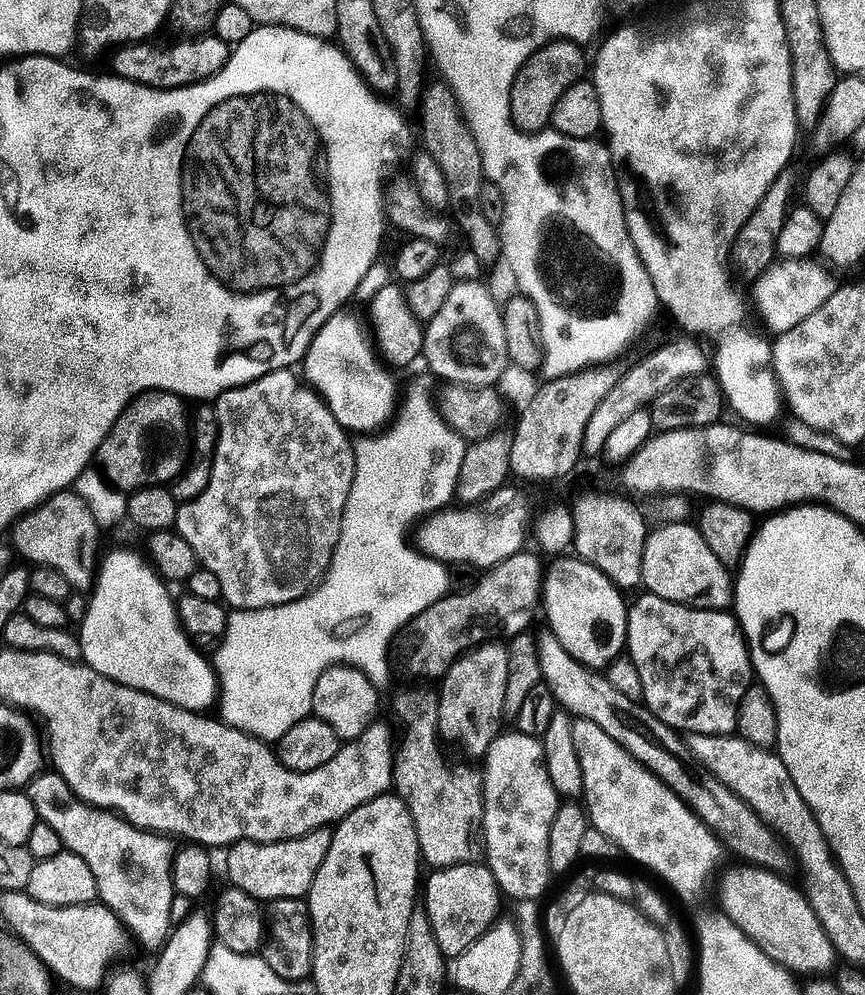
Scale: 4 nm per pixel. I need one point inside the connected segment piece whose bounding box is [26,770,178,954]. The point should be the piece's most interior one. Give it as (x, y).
(133, 869)

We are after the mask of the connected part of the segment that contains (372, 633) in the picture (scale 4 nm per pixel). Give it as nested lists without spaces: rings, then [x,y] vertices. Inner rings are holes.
[[[412,388],[402,400],[394,423],[379,434],[355,441],[356,477],[346,502],[340,541],[330,570],[319,588],[298,602],[277,608],[246,612],[236,610],[228,617],[226,638],[214,653],[214,667],[220,681],[218,712],[225,724],[265,742],[275,742],[298,722],[313,715],[314,686],[326,670],[338,664],[362,670],[381,690],[392,684],[388,651],[404,629],[430,606],[449,595],[448,572],[443,563],[432,560],[408,545],[408,531],[445,511],[453,503],[469,445],[447,424],[441,409],[420,388]]]

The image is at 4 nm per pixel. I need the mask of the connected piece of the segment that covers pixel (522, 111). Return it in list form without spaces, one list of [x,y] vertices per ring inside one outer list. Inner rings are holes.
[[[556,40],[538,51],[524,63],[510,93],[512,108],[516,111],[514,123],[521,132],[543,132],[552,123],[552,115],[562,94],[570,86],[581,83],[589,75],[590,60],[584,57],[585,49],[569,40]]]

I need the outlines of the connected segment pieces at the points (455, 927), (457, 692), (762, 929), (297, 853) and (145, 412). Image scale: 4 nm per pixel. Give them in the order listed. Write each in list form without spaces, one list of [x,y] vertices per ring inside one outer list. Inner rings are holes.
[[[483,863],[467,864],[466,866],[454,866],[453,868],[442,868],[431,873],[432,877],[427,877],[426,883],[422,888],[422,908],[427,912],[430,918],[430,926],[434,926],[434,938],[438,938],[438,946],[442,946],[442,954],[445,958],[455,958],[461,956],[466,950],[470,950],[470,946],[474,946],[474,942],[478,942],[478,938],[482,938],[482,934],[486,934],[494,927],[497,920],[501,919],[500,900],[502,901],[502,893],[498,882],[494,878],[494,874]]]
[[[503,643],[482,644],[454,662],[442,677],[441,688],[438,688],[441,737],[449,745],[461,744],[472,756],[487,756],[490,746],[505,727],[506,682],[510,682],[510,654]]]
[[[740,866],[744,868],[732,869],[720,882],[718,882],[718,888],[720,884],[720,908],[724,911],[723,915],[735,926],[738,930],[742,930],[742,934],[746,934],[746,938],[750,938],[750,942],[754,942],[762,950],[762,954],[766,954],[776,964],[781,964],[786,971],[792,973],[797,978],[824,978],[829,975],[828,971],[831,970],[835,964],[838,964],[838,957],[836,955],[836,947],[830,942],[830,938],[826,934],[826,930],[822,928],[822,922],[818,922],[818,914],[814,914],[814,910],[810,906],[807,895],[803,891],[800,892],[794,885],[788,881],[783,875],[775,872],[768,872],[764,868],[757,868],[755,866]]]
[[[326,827],[314,830],[302,838],[273,844],[259,844],[253,840],[233,844],[226,852],[231,887],[245,891],[261,902],[282,898],[305,899],[314,886],[314,878],[318,878],[318,870],[322,870],[322,862],[326,862],[326,854],[330,854],[332,834],[333,829]]]
[[[146,392],[136,397],[128,409],[120,415],[110,434],[102,442],[98,453],[98,468],[104,473],[108,483],[119,492],[131,494],[143,488],[172,486],[186,472],[184,463],[188,460],[190,448],[190,410],[189,405],[173,392]]]

